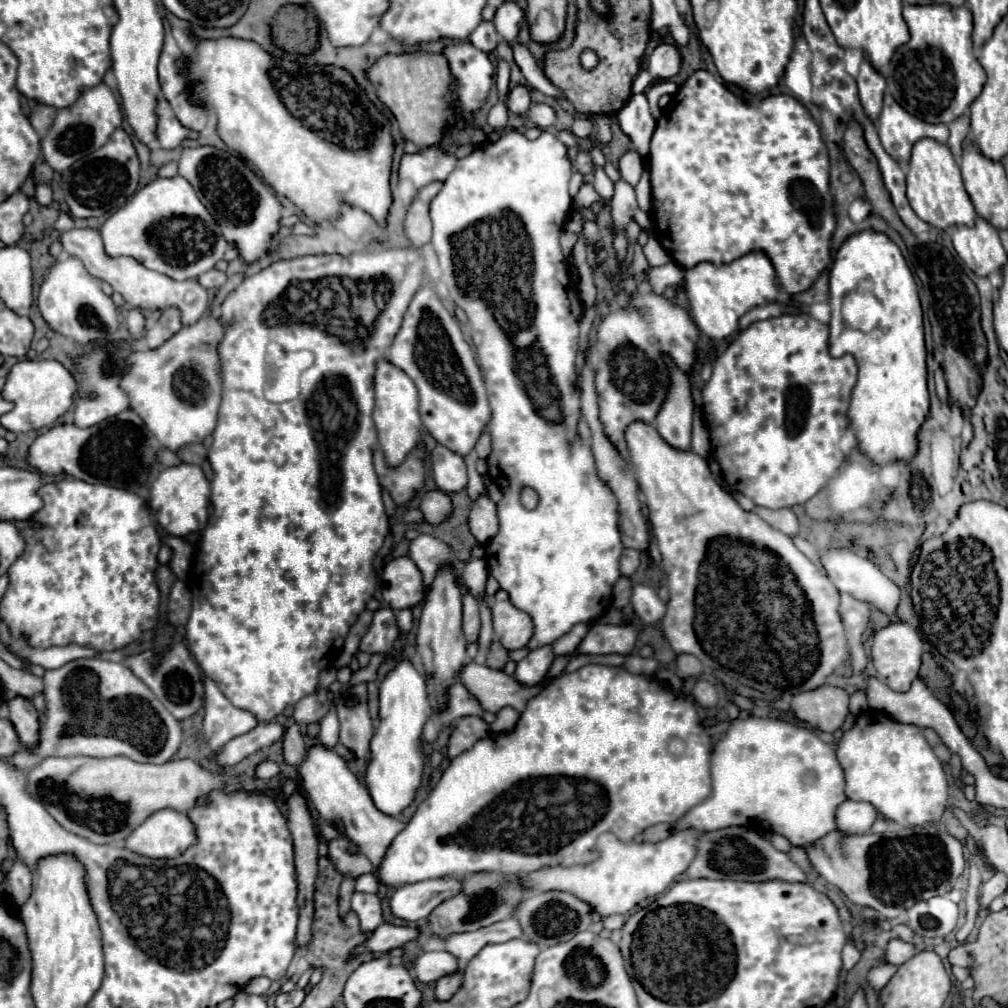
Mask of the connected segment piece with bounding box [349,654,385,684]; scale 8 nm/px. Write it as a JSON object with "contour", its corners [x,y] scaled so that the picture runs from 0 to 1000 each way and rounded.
{"contour":[[[370,649],[368,655],[366,655],[366,659],[362,663],[356,663],[350,669],[350,673],[348,673],[346,679],[356,679],[356,677],[368,677],[368,675],[372,675],[374,673],[374,663],[380,657],[380,653],[382,653],[380,649]]]}

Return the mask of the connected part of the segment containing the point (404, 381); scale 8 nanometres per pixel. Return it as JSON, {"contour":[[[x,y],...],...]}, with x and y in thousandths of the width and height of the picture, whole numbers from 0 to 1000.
{"contour":[[[376,357],[372,361],[372,407],[370,417],[376,431],[376,440],[382,448],[382,456],[386,462],[398,460],[402,452],[414,442],[418,435],[418,415],[414,407],[414,385],[410,377],[386,357]]]}

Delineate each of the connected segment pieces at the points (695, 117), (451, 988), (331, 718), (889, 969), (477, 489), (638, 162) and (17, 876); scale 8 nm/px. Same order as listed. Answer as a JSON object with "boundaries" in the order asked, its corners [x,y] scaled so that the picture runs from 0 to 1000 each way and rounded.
{"boundaries":[[[[701,69],[688,71],[678,85],[668,93],[666,107],[662,107],[656,117],[652,119],[652,127],[646,137],[644,147],[644,171],[646,171],[646,216],[650,220],[650,234],[658,242],[658,246],[666,252],[666,256],[678,264],[678,266],[689,266],[693,260],[705,260],[709,264],[717,264],[727,260],[733,254],[739,254],[743,250],[757,250],[771,274],[771,284],[779,292],[793,292],[805,286],[805,282],[811,278],[811,274],[822,264],[824,260],[824,234],[828,230],[828,208],[826,208],[826,196],[822,190],[822,155],[820,147],[814,139],[813,127],[807,121],[805,113],[799,109],[797,103],[787,99],[785,95],[763,95],[759,99],[735,99],[731,93],[727,93],[719,83],[711,81]]],[[[457,964],[449,966],[449,968],[439,968],[438,972],[434,972],[432,978],[432,990],[436,994],[443,994],[449,990],[449,986],[457,980]]],[[[328,702],[328,706],[325,706],[318,714],[318,728],[316,728],[316,736],[318,736],[322,742],[330,744],[330,742],[334,740],[336,734],[336,724],[337,717],[335,715],[334,708],[332,708],[332,704]]],[[[878,954],[878,956],[874,956],[874,958],[868,958],[868,960],[864,960],[862,966],[860,966],[860,974],[862,974],[868,982],[874,982],[874,980],[882,974],[882,970],[886,968],[888,962],[890,962],[890,958],[888,958],[888,956],[882,956],[882,954]]],[[[463,456],[463,464],[465,464],[465,480],[463,480],[463,490],[467,496],[473,496],[475,492],[481,490],[481,480],[479,474],[475,472],[475,468],[471,466],[471,456]]],[[[620,151],[618,157],[614,159],[614,173],[620,181],[624,181],[626,185],[630,185],[636,177],[638,171],[638,159],[632,151]]],[[[15,853],[15,857],[9,863],[9,889],[17,899],[23,899],[25,893],[31,887],[31,863],[21,853]]]]}

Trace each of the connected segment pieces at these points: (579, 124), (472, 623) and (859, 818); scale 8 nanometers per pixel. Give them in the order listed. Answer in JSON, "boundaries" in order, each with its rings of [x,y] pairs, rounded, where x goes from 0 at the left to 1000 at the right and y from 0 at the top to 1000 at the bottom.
{"boundaries":[[[[572,117],[568,121],[568,133],[572,137],[582,137],[586,135],[586,131],[588,131],[588,121],[584,117]]],[[[459,591],[459,627],[463,637],[473,637],[475,631],[475,599],[469,591]]],[[[838,794],[828,808],[828,815],[830,815],[830,823],[836,829],[844,829],[844,827],[860,827],[866,819],[866,815],[870,813],[872,806],[868,804],[866,798],[862,796],[848,796],[848,794]]]]}

